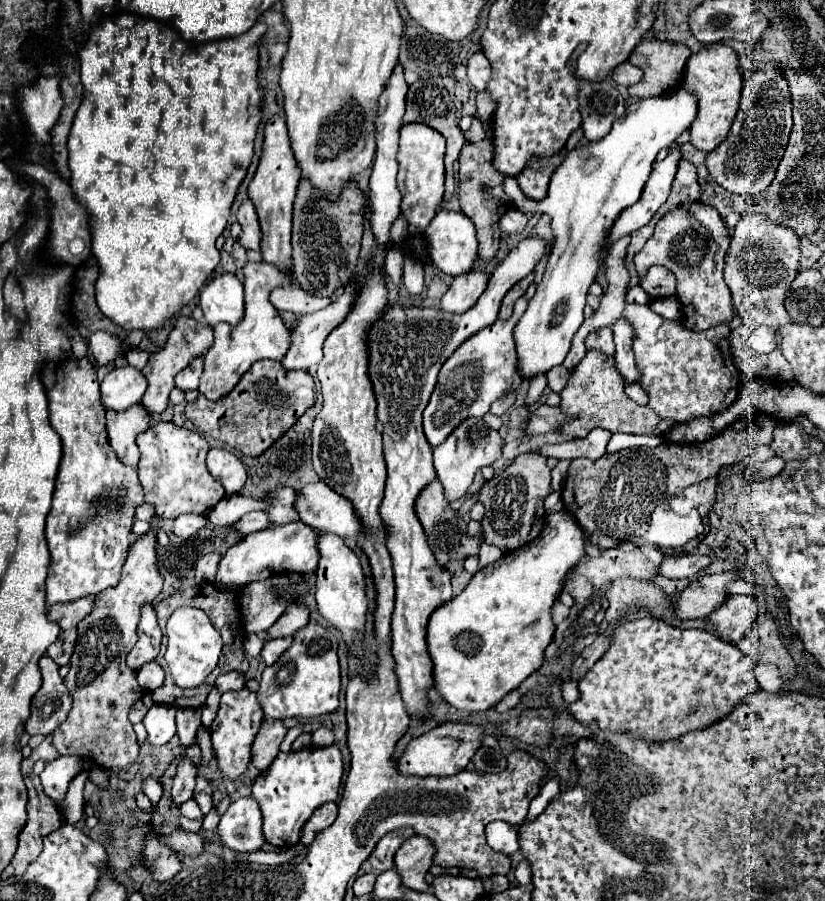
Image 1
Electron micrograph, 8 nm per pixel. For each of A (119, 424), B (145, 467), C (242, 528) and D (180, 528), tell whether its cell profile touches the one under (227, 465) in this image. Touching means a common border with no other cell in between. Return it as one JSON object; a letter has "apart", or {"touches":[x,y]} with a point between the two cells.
{"A":"apart","B":{"touches":[212,475]},"C":"apart","D":"apart"}

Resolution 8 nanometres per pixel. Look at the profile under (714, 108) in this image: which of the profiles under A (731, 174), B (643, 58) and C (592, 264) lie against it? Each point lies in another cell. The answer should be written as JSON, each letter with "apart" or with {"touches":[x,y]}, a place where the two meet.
{"A":{"touches":[731,124]},"B":{"touches":[683,69]},"C":{"touches":[696,103]}}

